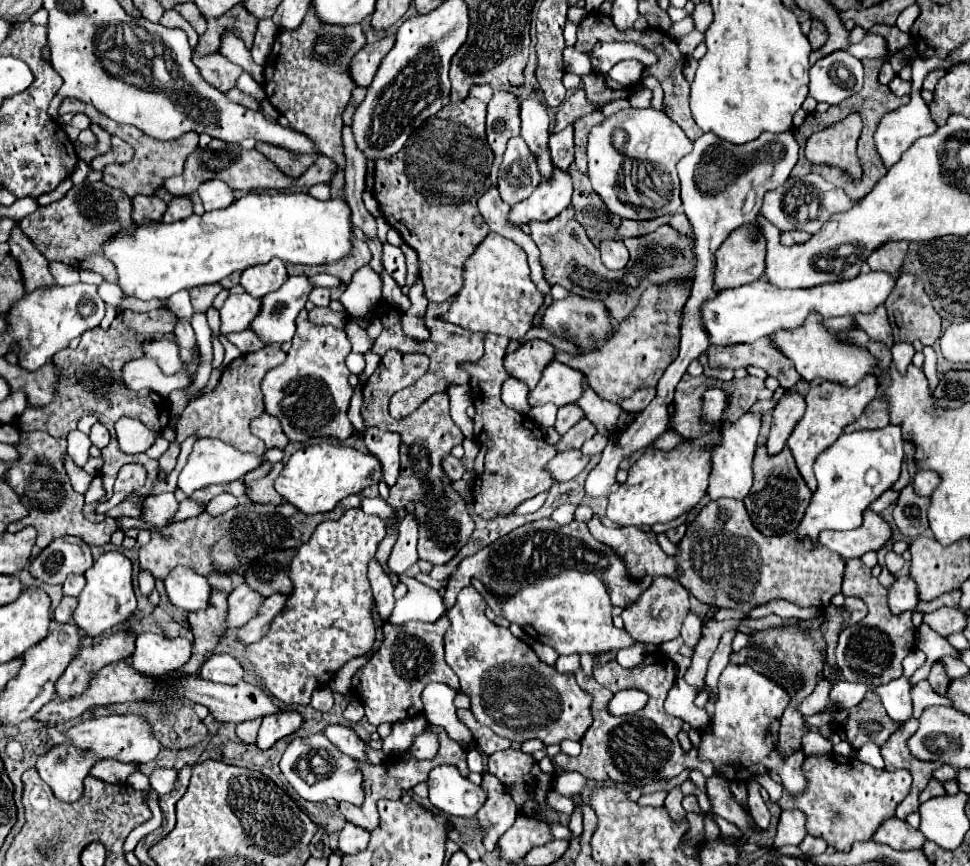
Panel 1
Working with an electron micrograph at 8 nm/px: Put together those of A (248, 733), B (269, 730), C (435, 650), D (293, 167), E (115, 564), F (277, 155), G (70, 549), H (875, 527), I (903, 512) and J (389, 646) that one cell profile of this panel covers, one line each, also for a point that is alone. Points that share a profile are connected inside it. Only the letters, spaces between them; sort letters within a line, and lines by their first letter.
A
B
C J
D F
E
G
H
I

